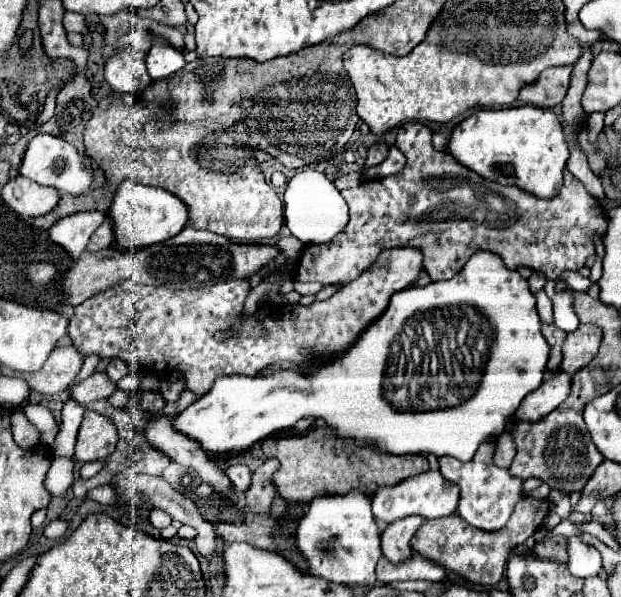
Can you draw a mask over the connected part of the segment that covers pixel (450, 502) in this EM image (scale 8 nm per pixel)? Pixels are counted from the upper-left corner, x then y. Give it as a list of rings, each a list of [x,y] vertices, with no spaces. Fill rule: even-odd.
[[[425,471],[393,487],[381,487],[373,497],[373,515],[383,523],[393,523],[409,515],[419,515],[423,519],[437,519],[453,515],[457,511],[457,503],[459,503],[459,487],[445,481],[439,471]]]

